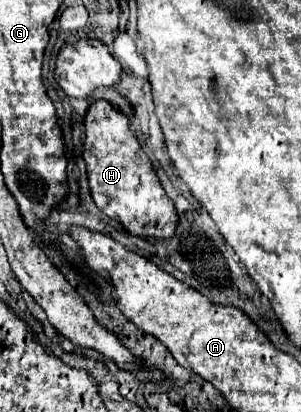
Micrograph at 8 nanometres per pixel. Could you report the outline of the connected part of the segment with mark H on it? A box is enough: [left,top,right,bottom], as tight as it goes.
[83,99,179,239]

